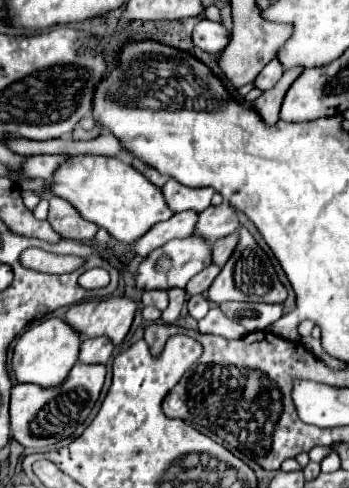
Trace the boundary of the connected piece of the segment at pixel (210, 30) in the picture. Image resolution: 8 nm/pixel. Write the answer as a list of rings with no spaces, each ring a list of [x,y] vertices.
[[[203,19],[193,29],[193,43],[205,53],[221,53],[227,47],[227,29],[223,23]]]

